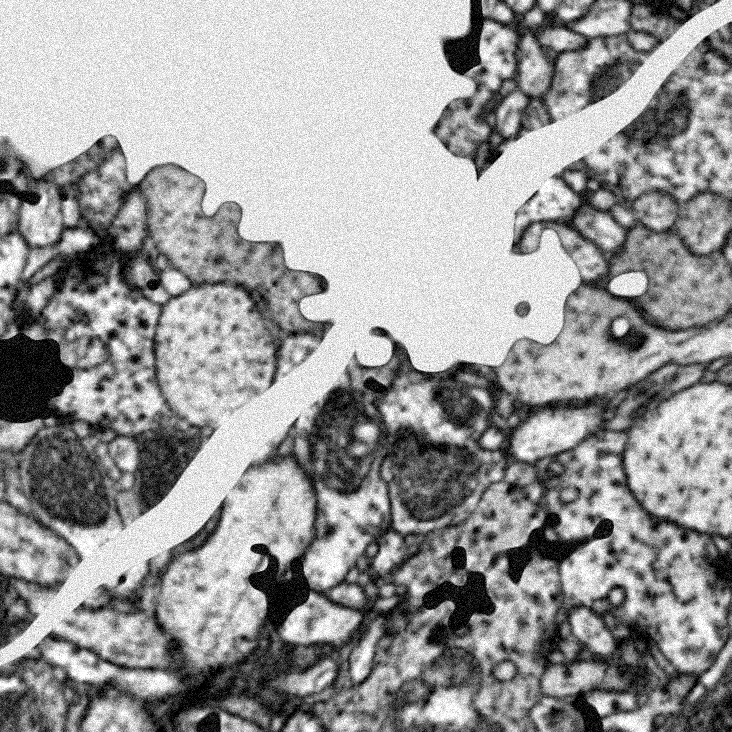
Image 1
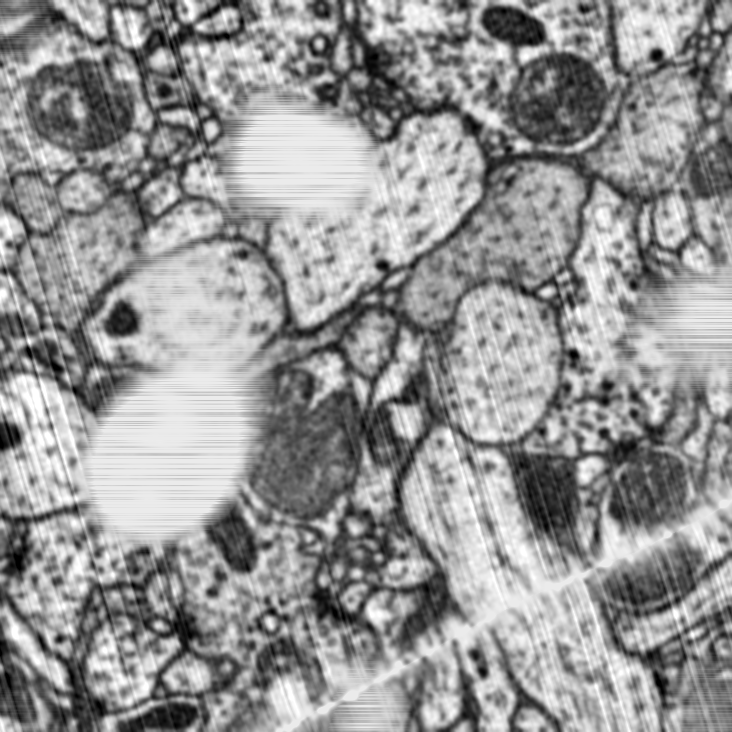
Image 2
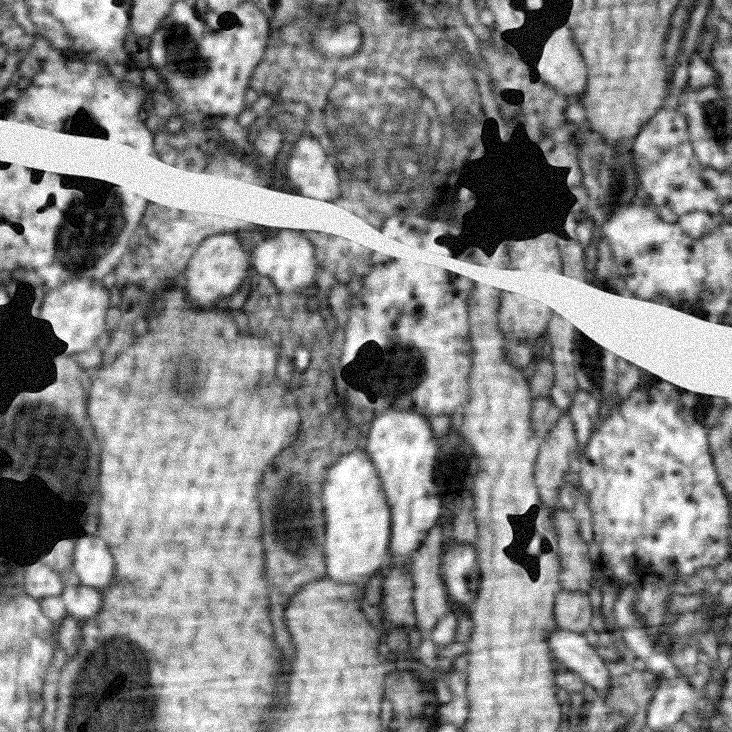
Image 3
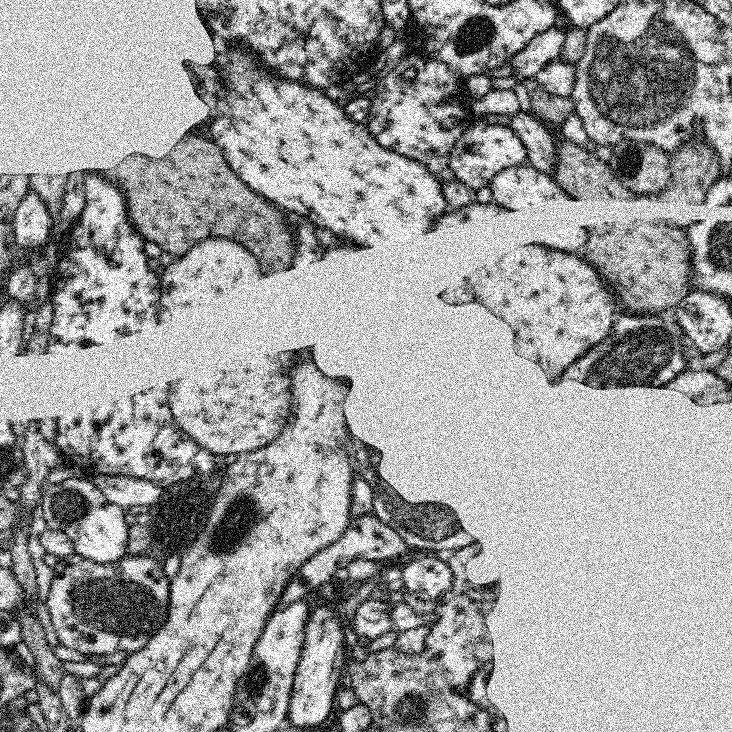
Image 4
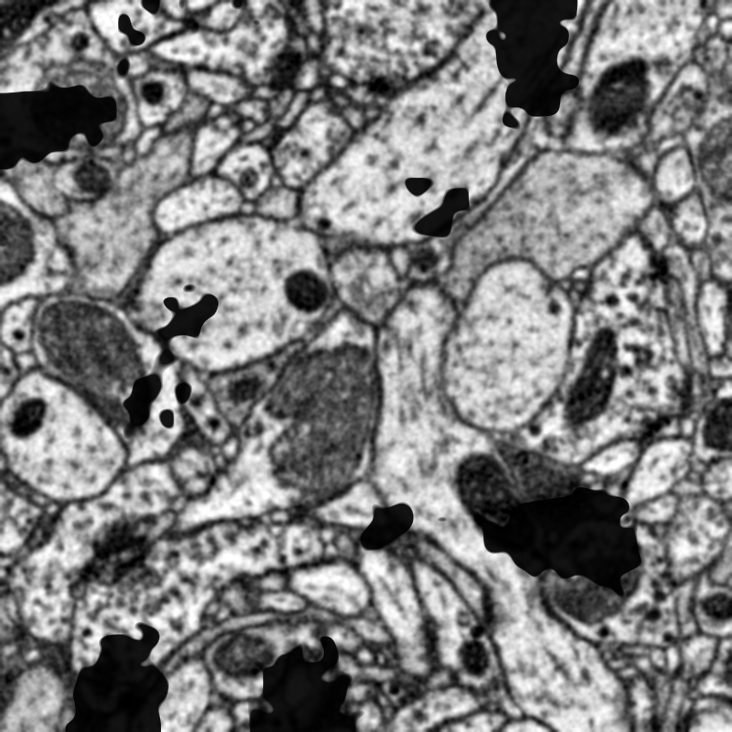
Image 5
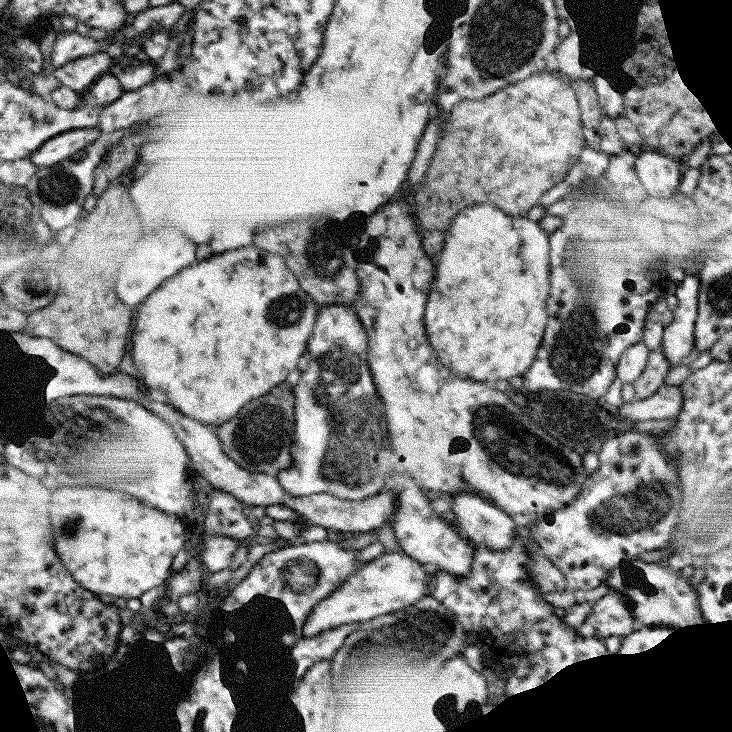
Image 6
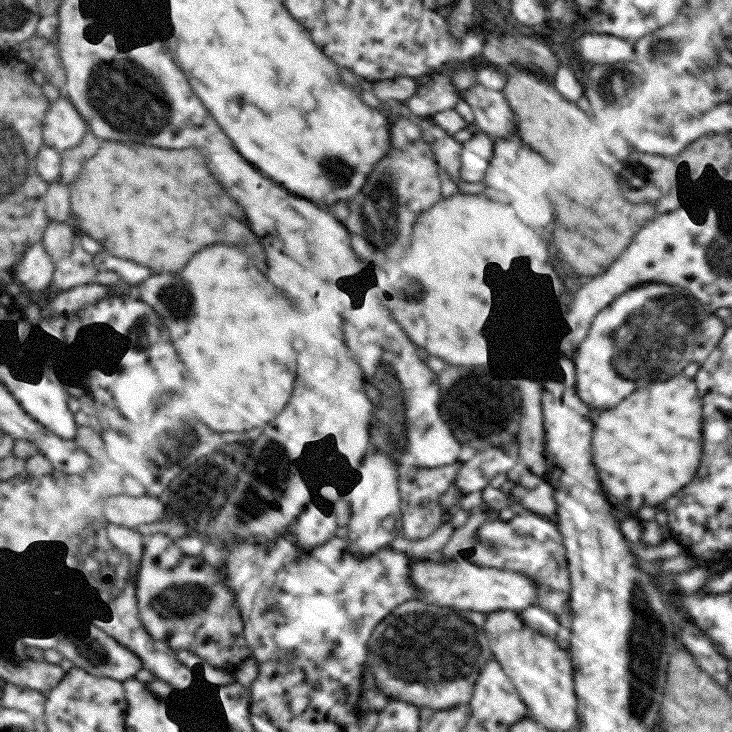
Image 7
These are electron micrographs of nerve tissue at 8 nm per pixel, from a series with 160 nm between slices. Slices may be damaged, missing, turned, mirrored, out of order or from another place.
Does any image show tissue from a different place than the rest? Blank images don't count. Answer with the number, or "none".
3

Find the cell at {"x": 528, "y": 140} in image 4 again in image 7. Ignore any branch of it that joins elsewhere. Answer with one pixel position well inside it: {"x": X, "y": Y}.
{"x": 491, "y": 115}

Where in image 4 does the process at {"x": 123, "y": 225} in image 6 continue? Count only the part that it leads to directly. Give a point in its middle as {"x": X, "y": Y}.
{"x": 646, "y": 263}

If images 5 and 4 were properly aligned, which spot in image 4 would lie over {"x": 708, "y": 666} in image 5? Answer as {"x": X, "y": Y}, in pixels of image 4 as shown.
{"x": 26, "y": 680}

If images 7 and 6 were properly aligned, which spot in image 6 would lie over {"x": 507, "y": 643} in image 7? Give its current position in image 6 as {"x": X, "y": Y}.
{"x": 320, "y": 672}

